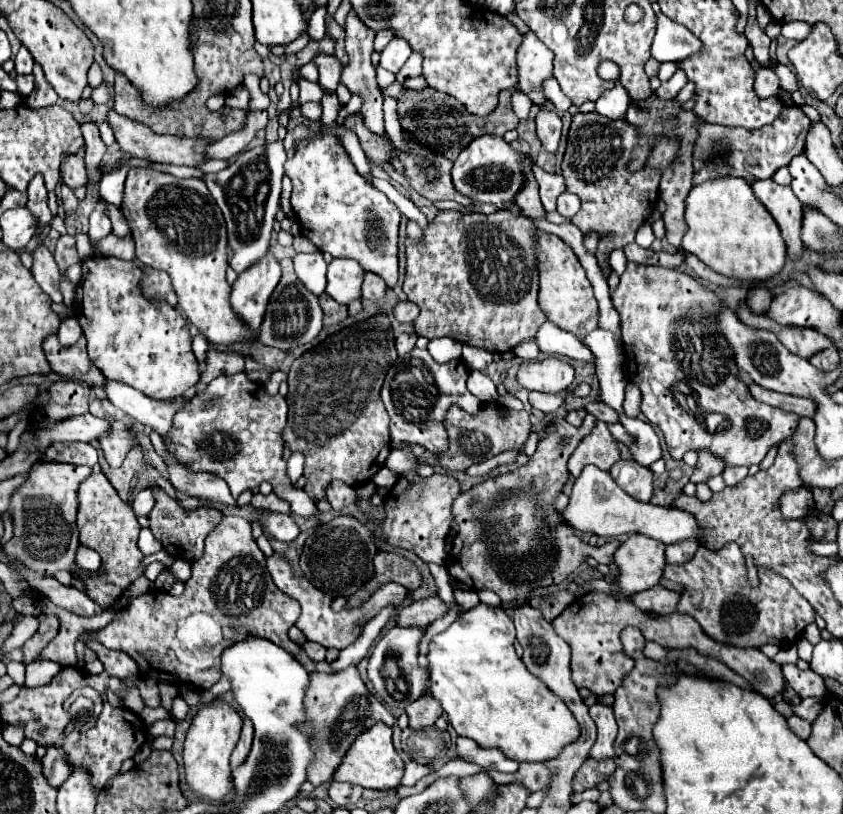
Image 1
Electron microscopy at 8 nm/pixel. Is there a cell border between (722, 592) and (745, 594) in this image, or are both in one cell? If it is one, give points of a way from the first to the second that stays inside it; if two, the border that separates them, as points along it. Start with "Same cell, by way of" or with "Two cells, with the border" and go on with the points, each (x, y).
Same cell, by way of (731, 598)

